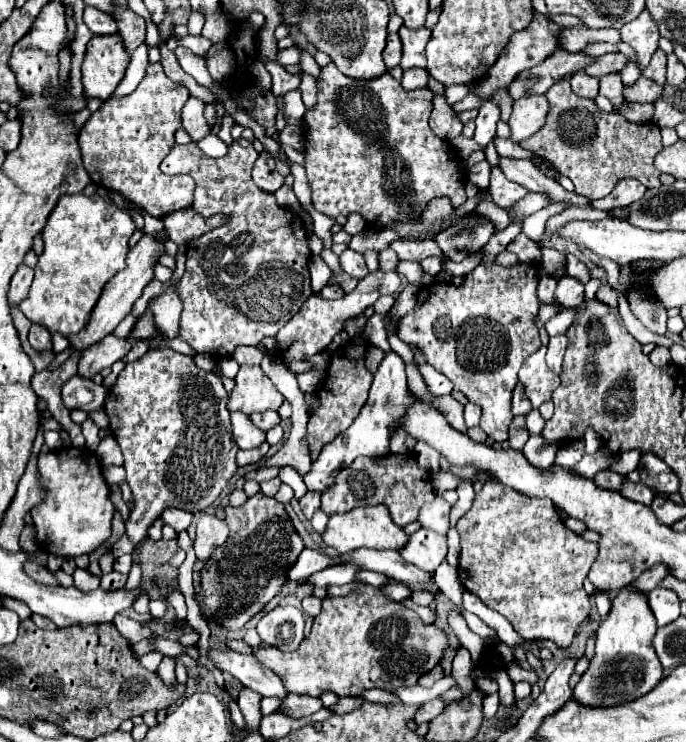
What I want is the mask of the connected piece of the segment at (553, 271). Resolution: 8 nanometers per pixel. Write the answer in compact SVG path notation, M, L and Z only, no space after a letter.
M541 248L541 262L550 276L562 276L566 268L565 255L553 248Z

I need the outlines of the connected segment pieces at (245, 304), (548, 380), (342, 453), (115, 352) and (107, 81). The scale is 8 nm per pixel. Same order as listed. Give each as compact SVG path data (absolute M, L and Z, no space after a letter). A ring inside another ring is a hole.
M238 138L234 140L230 146L228 146L228 154L222 156L222 158L208 158L204 156L204 152L198 148L198 144L190 142L190 144L184 144L184 146L178 146L174 144L170 154L162 160L162 172L166 174L190 174L196 182L196 192L194 192L194 204L192 208L202 214L204 218L210 218L210 216L216 216L216 214L224 214L228 218L226 224L202 234L200 238L196 238L194 242L190 242L188 246L188 252L186 252L186 272L180 280L180 286L178 286L178 292L184 300L184 310L182 310L182 320L180 320L180 338L186 340L194 350L202 352L202 354L212 354L212 356L218 356L218 358L224 358L224 356L230 356L238 346L256 346L262 338L266 336L276 336L278 330L302 308L302 304L310 298L312 294L312 288L310 288L310 274L308 274L308 260L310 260L310 248L308 248L308 236L306 236L306 230L304 230L304 222L300 220L298 214L290 212L290 210L284 210L276 204L276 198L274 194L268 194L264 190L260 190L254 182L252 182L252 166L258 158L258 152L254 150L252 142L244 140L244 138Z
M542 346L538 352L528 356L528 360L524 362L518 374L534 410L542 402L550 400L550 394L556 390L556 386L560 386L558 374L552 374L552 370L548 370L544 356L546 356L546 346Z
M388 352L374 374L374 382L369 390L368 400L364 404L354 424L338 434L330 444L326 444L318 456L316 462L312 462L312 470L304 476L304 482L308 490L312 492L324 492L330 488L336 480L336 474L344 470L344 466L350 466L354 458L358 456L372 456L372 454L386 454L390 450L390 436L396 428L402 426L402 418L408 412L408 406L416 402L406 386L406 372L404 362L396 352Z
M108 334L106 338L102 338L98 344L90 346L82 354L82 358L78 362L78 376L92 378L102 368L108 368L114 362L118 362L120 358L124 358L130 348L132 348L132 344L128 340L116 338L114 334Z
M118 34L112 36L94 36L88 42L88 50L82 62L82 84L84 84L84 94L90 98L100 98L100 100L108 100L116 86L120 84L120 80L124 78L124 72L130 64L130 54L124 50L124 42Z

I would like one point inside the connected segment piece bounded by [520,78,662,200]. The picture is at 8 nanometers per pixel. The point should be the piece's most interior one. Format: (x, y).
(602, 148)

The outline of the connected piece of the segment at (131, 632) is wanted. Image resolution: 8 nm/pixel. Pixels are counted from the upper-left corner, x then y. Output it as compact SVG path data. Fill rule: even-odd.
M121 614L114 617L113 624L131 645L150 637L152 634L148 627Z

